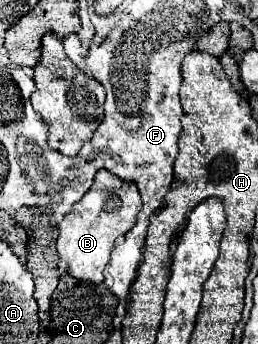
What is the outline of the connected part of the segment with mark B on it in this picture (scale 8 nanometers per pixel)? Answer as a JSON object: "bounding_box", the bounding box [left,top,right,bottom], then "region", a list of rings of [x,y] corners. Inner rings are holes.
{"bounding_box":[57,169,141,283],"region":[[[99,169],[95,175],[93,187],[83,195],[81,201],[59,223],[57,249],[61,259],[69,265],[69,275],[81,281],[101,283],[103,269],[109,263],[109,253],[119,235],[125,235],[133,225],[141,209],[141,197],[133,181],[121,181],[117,175],[107,169]],[[105,219],[105,221],[103,221]]]}

